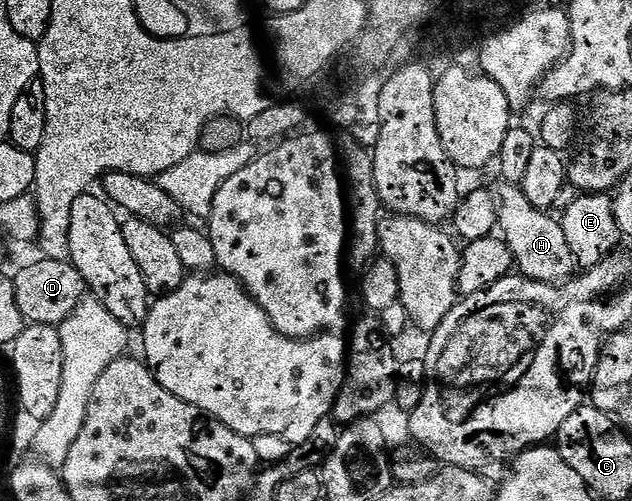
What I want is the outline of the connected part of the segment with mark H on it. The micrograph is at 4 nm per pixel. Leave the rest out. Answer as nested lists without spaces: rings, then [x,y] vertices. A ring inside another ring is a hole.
[[[504,184],[498,190],[498,226],[509,252],[512,253],[514,266],[525,278],[536,282],[559,284],[575,275],[578,267],[566,244],[566,232],[562,232],[559,221],[546,210],[534,208],[530,200],[520,191],[519,185]]]

